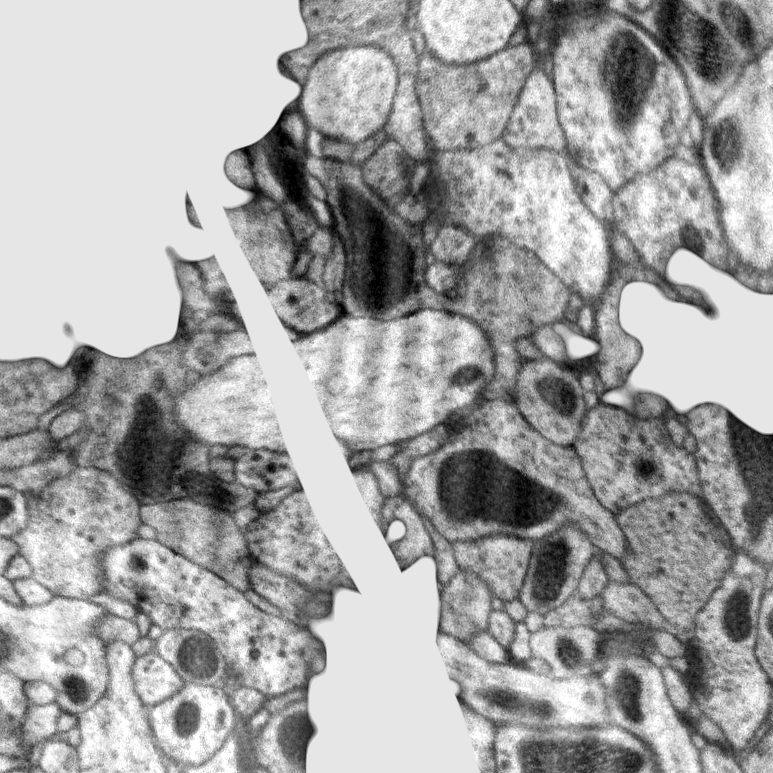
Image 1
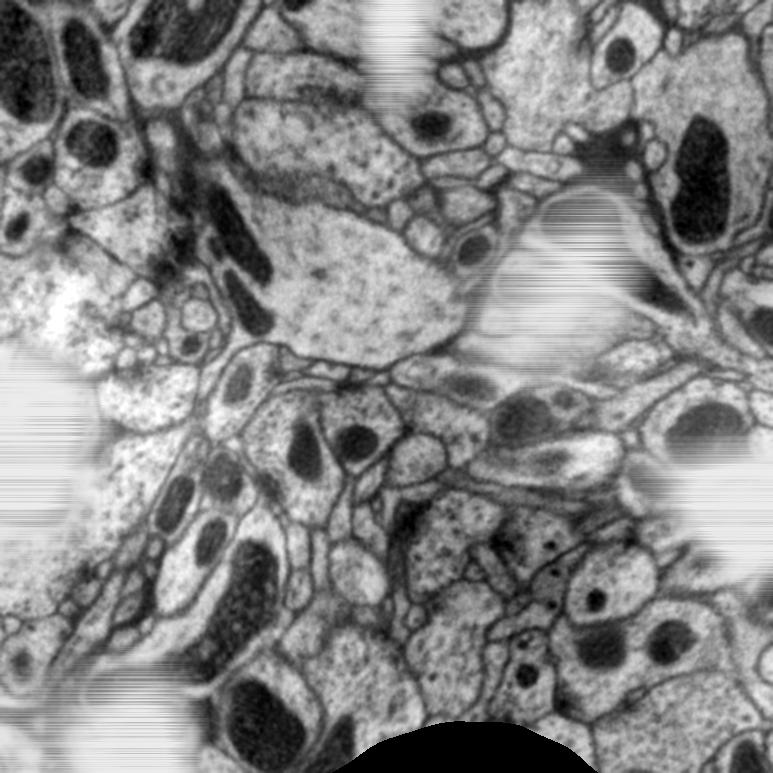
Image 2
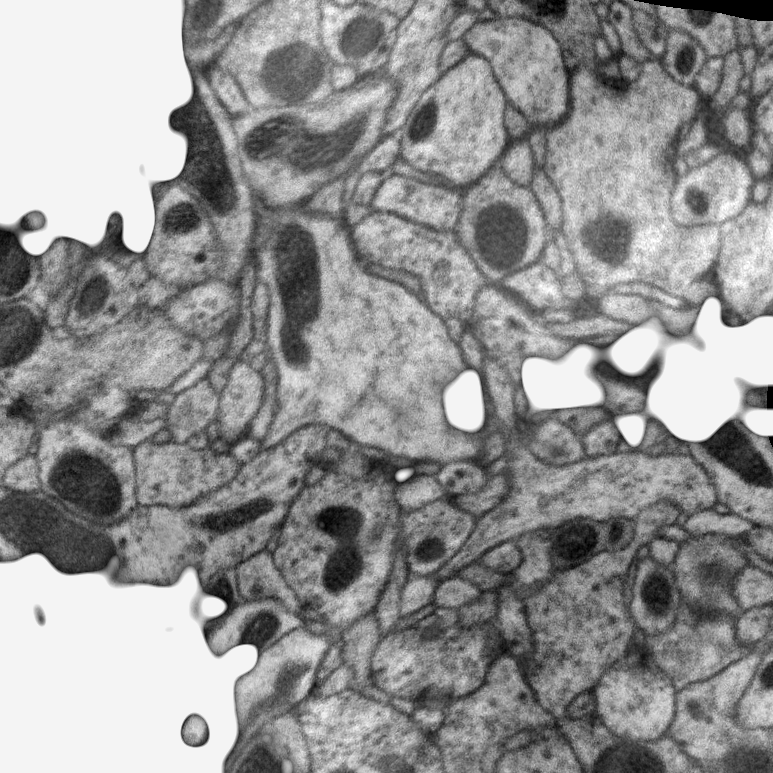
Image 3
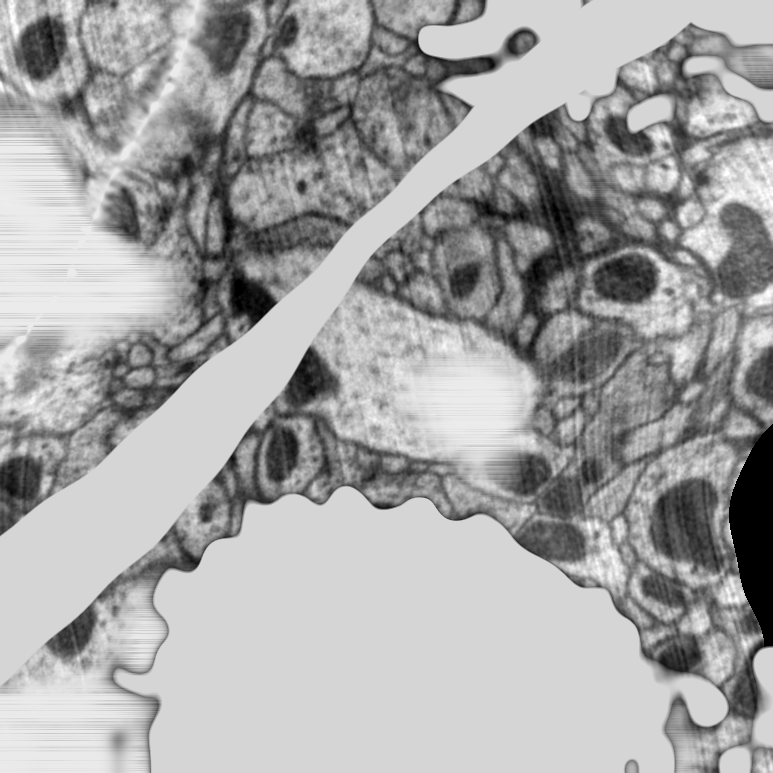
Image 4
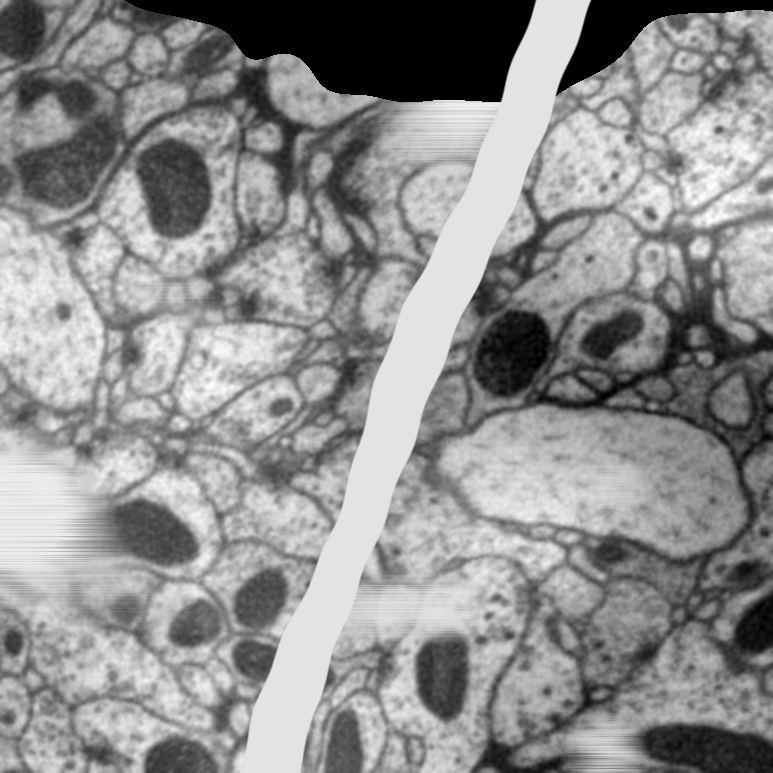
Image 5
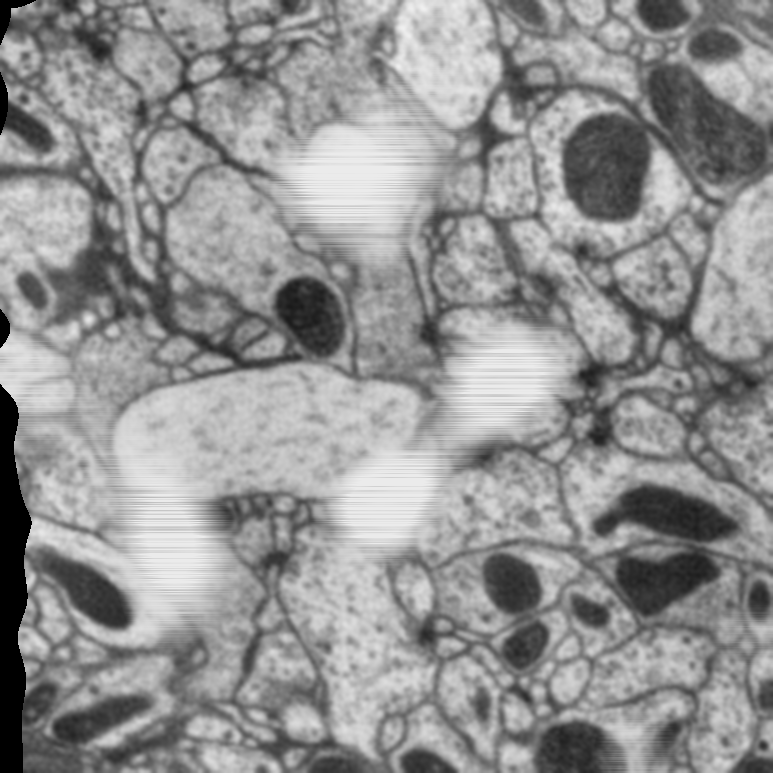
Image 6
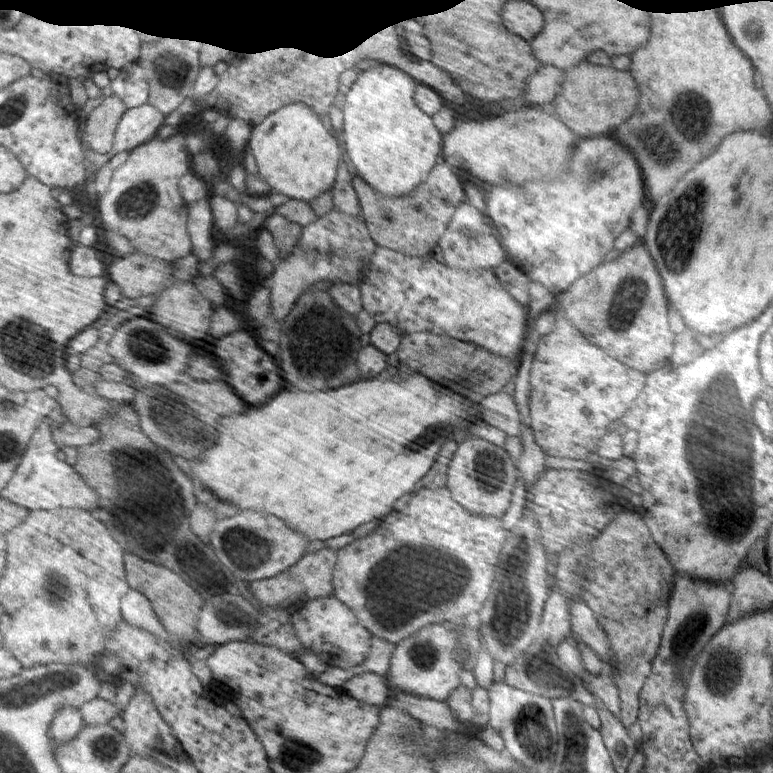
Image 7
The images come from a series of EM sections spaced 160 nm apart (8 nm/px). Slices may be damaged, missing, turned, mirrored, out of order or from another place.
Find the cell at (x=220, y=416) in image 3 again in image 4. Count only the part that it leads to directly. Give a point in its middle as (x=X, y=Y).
(x=198, y=345)

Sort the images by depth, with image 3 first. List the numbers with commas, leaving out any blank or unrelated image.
3, 2, 4, 7, 1, 6, 5

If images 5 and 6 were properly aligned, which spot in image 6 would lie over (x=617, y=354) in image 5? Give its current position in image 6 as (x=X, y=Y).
(x=203, y=323)

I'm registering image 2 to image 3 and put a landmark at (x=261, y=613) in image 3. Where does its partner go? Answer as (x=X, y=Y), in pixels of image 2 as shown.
(x=228, y=499)

